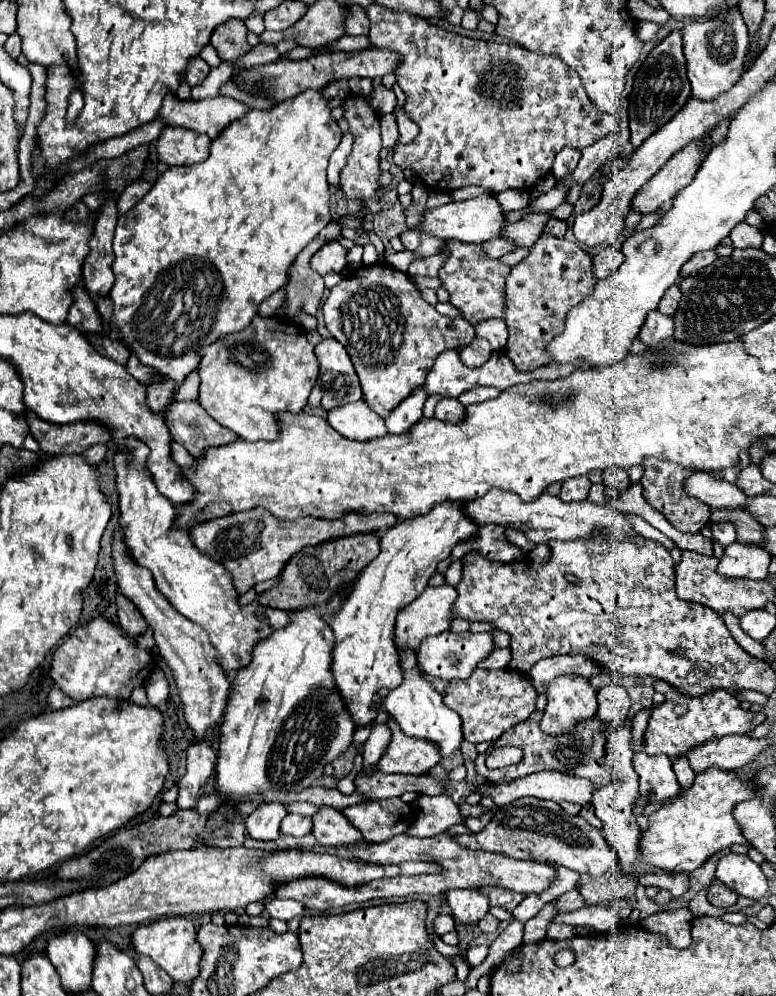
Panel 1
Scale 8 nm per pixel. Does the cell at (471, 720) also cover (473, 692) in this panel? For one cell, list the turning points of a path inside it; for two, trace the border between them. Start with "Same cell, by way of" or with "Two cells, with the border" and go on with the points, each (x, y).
Same cell, by way of (467, 709)

